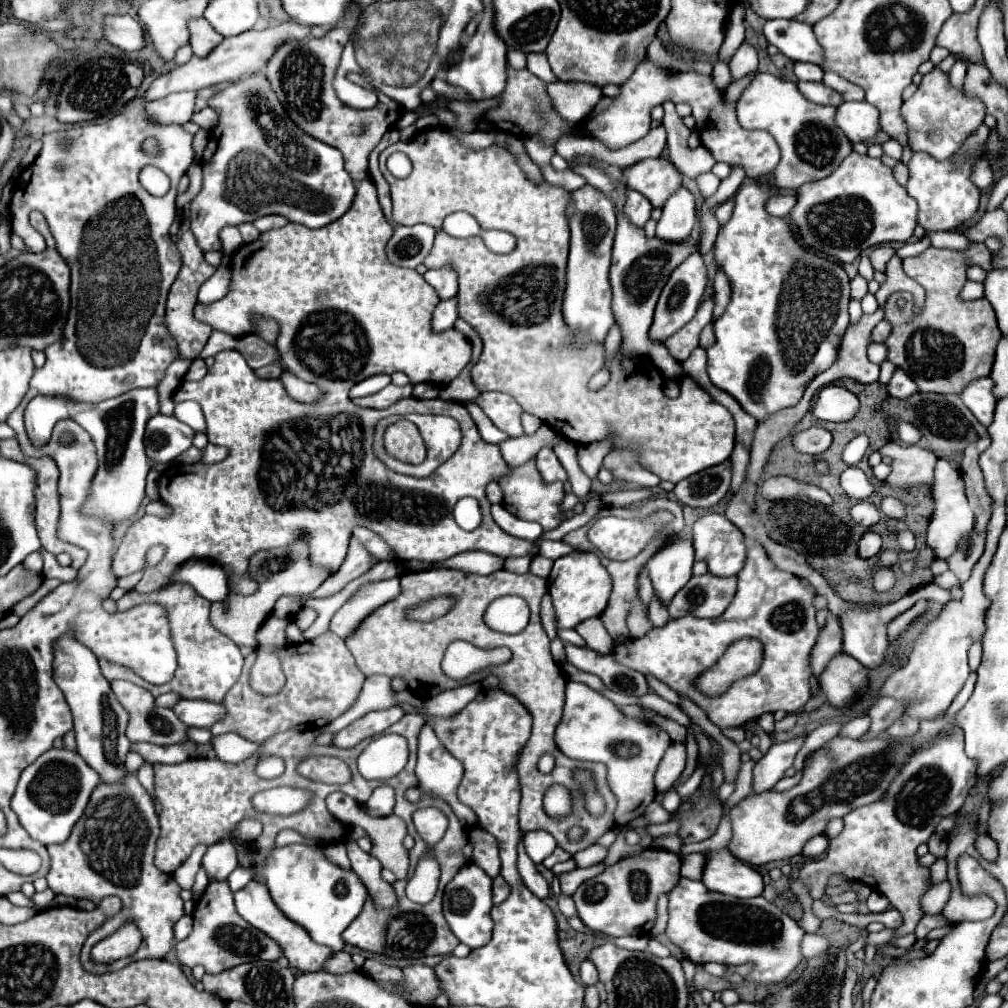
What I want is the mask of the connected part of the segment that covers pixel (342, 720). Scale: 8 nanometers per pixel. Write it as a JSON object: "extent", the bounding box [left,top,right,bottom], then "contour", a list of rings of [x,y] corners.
{"extent":[319,675,423,733],"contour":[[[385,675],[367,677],[367,681],[363,685],[363,691],[361,691],[361,695],[357,699],[357,703],[347,713],[343,713],[341,717],[337,717],[333,723],[321,727],[319,733],[337,733],[343,727],[347,727],[349,723],[353,723],[355,719],[363,717],[365,713],[375,711],[375,709],[387,709],[387,707],[395,705],[397,701],[405,701],[405,703],[417,707],[417,709],[423,709],[423,701],[417,695],[413,695],[411,691],[395,693],[389,687],[389,679]]]}

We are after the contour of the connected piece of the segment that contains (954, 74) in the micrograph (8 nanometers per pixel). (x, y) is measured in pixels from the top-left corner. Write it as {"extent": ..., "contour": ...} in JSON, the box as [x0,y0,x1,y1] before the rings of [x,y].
{"extent":[947,59,967,89],"contour":[[[957,59],[955,65],[951,67],[951,71],[947,73],[949,75],[949,83],[953,83],[955,89],[961,89],[963,87],[963,79],[965,79],[965,73],[967,73],[967,63]]]}

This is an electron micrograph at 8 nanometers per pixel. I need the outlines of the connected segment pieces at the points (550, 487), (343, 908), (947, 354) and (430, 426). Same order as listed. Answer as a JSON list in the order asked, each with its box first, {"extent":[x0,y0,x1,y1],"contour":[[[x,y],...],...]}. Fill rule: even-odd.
[{"extent":[499,459,565,531],"contour":[[[535,459],[527,461],[525,465],[521,467],[513,467],[511,469],[511,475],[505,477],[503,481],[499,481],[505,497],[503,497],[503,503],[507,509],[511,509],[517,517],[521,519],[527,519],[527,521],[537,521],[541,523],[541,527],[545,531],[551,531],[551,529],[557,529],[563,521],[565,521],[565,511],[561,509],[561,501],[565,497],[563,493],[563,483],[561,481],[555,481],[555,483],[545,483],[541,479],[541,473],[537,471],[535,467]]]},{"extent":[263,845,369,951],"contour":[[[287,845],[273,849],[267,863],[263,863],[263,877],[275,905],[295,923],[305,927],[313,941],[341,951],[347,943],[341,933],[361,913],[369,899],[365,883],[353,869],[343,869],[331,863],[319,847]]]},{"extent":[885,243,1001,393],"contour":[[[971,243],[965,251],[929,247],[923,255],[903,261],[905,273],[925,289],[925,305],[921,311],[915,315],[911,293],[895,293],[885,303],[885,319],[893,323],[893,333],[885,341],[889,347],[887,359],[911,375],[919,391],[961,393],[967,383],[991,373],[995,347],[1001,339],[995,311],[987,299],[963,301],[959,297],[971,265],[993,269],[991,253],[983,243]],[[899,297],[907,301],[905,309],[897,307]]]},{"extent":[395,415,461,477],"contour":[[[405,415],[405,419],[413,421],[423,437],[427,447],[427,457],[421,465],[409,465],[395,461],[397,473],[413,475],[413,477],[427,477],[431,475],[441,463],[445,463],[461,445],[461,427],[453,417],[443,415]]]}]

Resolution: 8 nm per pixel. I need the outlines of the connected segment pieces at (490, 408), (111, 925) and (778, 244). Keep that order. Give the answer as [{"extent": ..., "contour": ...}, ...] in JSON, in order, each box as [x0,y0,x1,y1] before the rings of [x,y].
[{"extent":[471,393,523,437],"contour":[[[479,393],[477,399],[471,399],[471,403],[477,403],[485,415],[493,421],[495,427],[509,433],[511,437],[523,435],[521,427],[521,413],[523,409],[519,403],[507,395],[507,393]]]},{"extent":[47,775,183,973],"contour":[[[127,775],[127,779],[119,783],[99,783],[69,839],[61,845],[47,847],[51,855],[51,869],[47,873],[51,891],[77,899],[85,897],[95,905],[99,905],[99,901],[107,895],[117,895],[123,901],[123,911],[115,915],[115,919],[109,919],[109,923],[105,921],[101,929],[87,937],[81,949],[81,965],[85,971],[111,973],[125,967],[125,959],[111,965],[97,965],[89,959],[91,947],[123,927],[125,921],[135,923],[143,935],[143,945],[129,961],[139,961],[145,957],[161,959],[171,951],[173,925],[183,917],[183,899],[179,895],[181,887],[175,883],[173,875],[167,875],[153,865],[157,837],[159,817],[155,815],[153,801],[137,781],[137,775]]]},{"extent":[707,183,849,423],"contour":[[[751,183],[751,185],[745,185],[737,191],[735,195],[735,209],[733,209],[733,215],[729,219],[729,223],[725,223],[721,229],[719,229],[719,235],[717,235],[717,241],[715,241],[715,263],[717,263],[717,269],[723,271],[731,283],[731,301],[725,309],[725,313],[713,323],[713,331],[715,331],[715,343],[707,349],[707,373],[709,373],[709,379],[715,387],[727,391],[729,395],[733,395],[739,405],[751,415],[755,417],[759,423],[767,417],[771,417],[775,411],[779,409],[787,409],[787,407],[793,407],[799,403],[799,399],[803,397],[803,391],[807,387],[807,383],[811,383],[811,379],[815,379],[815,375],[823,373],[827,367],[831,367],[831,363],[835,361],[835,351],[839,351],[839,343],[843,339],[843,331],[847,331],[849,327],[849,313],[847,313],[847,305],[849,305],[849,277],[847,273],[843,271],[843,267],[835,261],[829,261],[829,259],[821,259],[819,255],[813,255],[811,251],[807,251],[805,247],[801,247],[793,233],[789,231],[789,223],[787,219],[779,219],[779,217],[771,217],[767,211],[765,211],[765,201],[773,195],[773,187],[765,185],[765,183]]]}]

